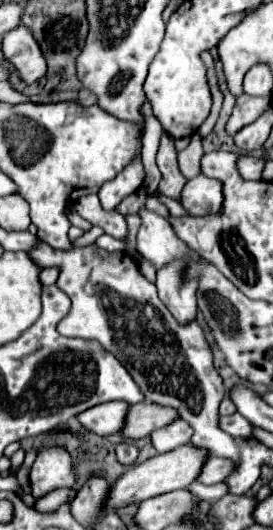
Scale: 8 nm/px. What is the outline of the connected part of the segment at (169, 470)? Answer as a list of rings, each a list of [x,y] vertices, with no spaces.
[[[186,444],[186,446],[180,446],[172,452],[158,454],[158,456],[154,456],[142,464],[132,466],[122,476],[118,476],[116,482],[110,486],[108,506],[104,506],[104,512],[112,512],[112,510],[124,508],[128,504],[140,504],[148,498],[154,498],[154,496],[160,496],[160,494],[166,494],[166,492],[172,492],[178,488],[186,488],[188,484],[192,484],[198,478],[200,468],[202,468],[206,458],[208,458],[206,450],[200,450],[200,448]]]

